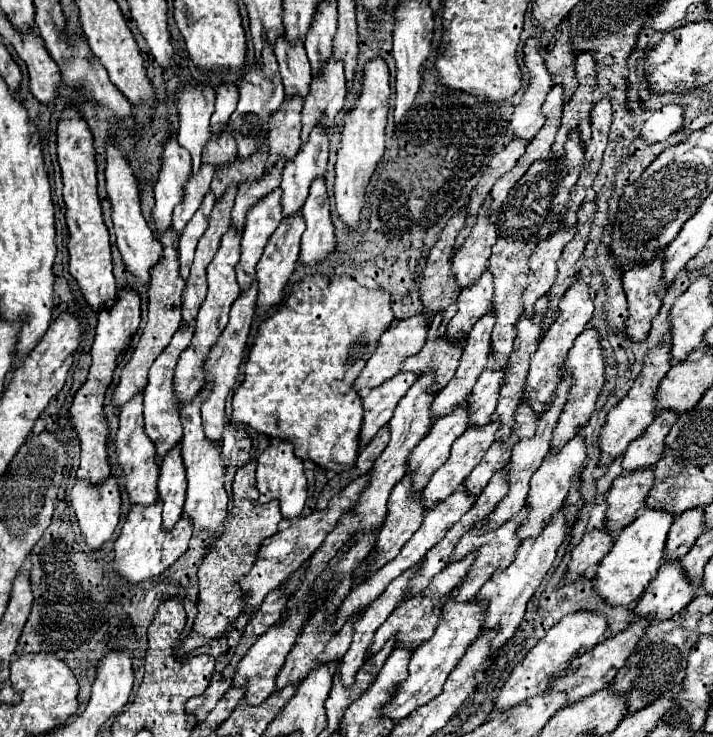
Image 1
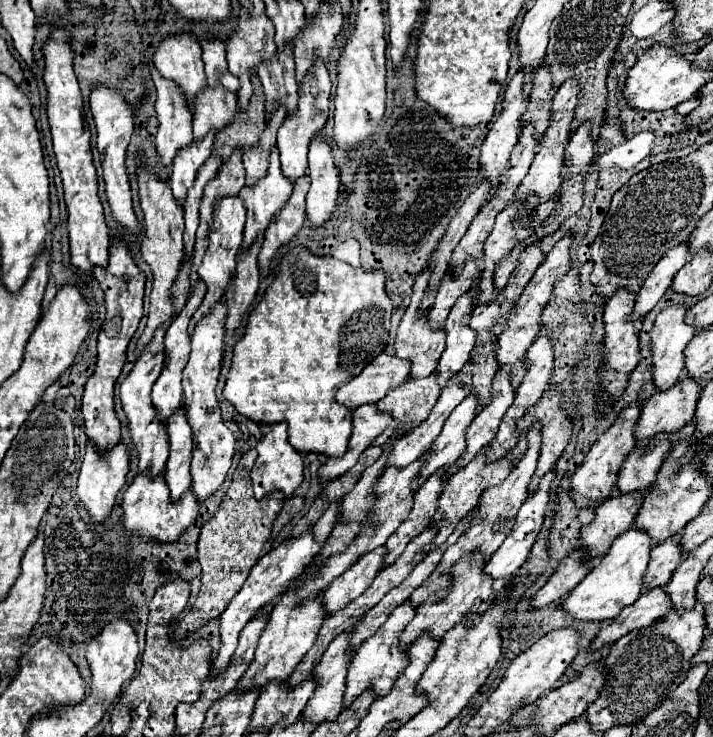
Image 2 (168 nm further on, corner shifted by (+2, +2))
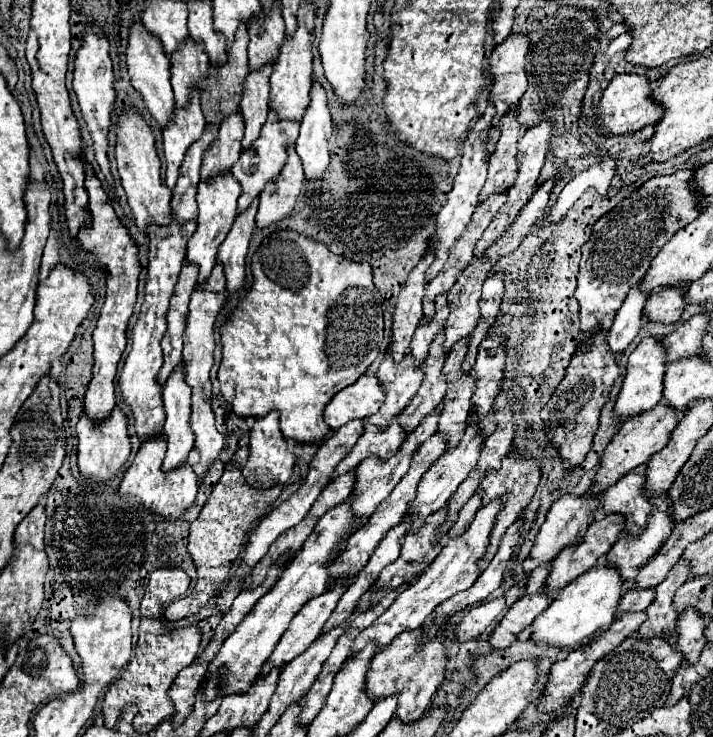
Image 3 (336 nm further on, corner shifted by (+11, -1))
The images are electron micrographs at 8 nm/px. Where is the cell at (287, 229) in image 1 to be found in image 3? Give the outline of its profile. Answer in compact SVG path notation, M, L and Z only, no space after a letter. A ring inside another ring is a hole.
M288 147L288 161L274 183L270 183L260 193L260 205L256 213L256 227L266 229L284 217L288 217L298 201L298 195L304 187L302 161L294 147Z

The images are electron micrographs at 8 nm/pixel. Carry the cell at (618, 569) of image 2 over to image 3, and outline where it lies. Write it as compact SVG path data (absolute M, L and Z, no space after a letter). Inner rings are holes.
M614 565L592 567L588 573L582 573L580 577L576 577L576 581L560 589L552 605L534 619L530 637L538 643L558 645L564 649L566 647L578 649L580 645L590 643L596 633L606 631L616 619L616 609L622 599L622 589L624 589L624 579Z

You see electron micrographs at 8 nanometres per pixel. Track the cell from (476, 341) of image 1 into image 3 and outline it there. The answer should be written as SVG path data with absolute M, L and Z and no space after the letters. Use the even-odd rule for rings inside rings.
M436 407L432 413L426 415L426 419L420 423L420 429L416 429L416 433L410 433L406 437L406 441L402 443L400 451L390 457L388 461L380 461L378 457L368 457L368 461L362 461L358 465L358 473L356 473L356 485L354 485L354 499L352 499L352 511L358 519L362 519L366 523L366 519L376 511L378 503L382 499L386 499L390 495L390 491L396 487L396 483L404 477L404 473L408 471L410 467L410 461L412 461L412 455L416 453L416 449L432 435L436 433L436 421L440 417L440 407Z

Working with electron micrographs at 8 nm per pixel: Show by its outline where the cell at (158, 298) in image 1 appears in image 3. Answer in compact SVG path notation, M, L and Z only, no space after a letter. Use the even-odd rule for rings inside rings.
M128 109L116 125L116 137L118 137L118 141L116 141L118 173L120 173L122 187L124 187L126 197L128 197L128 205L134 213L136 227L142 233L148 231L148 225L168 227L172 223L172 213L170 213L172 191L160 179L160 159L156 155L150 125L138 115L136 109Z

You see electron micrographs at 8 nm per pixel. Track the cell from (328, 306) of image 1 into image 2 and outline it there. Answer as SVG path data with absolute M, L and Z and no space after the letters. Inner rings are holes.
M293 246L287 250L281 250L277 256L277 264L275 264L275 280L271 282L271 286L265 290L263 300L251 310L247 326L245 326L245 334L237 340L235 344L235 352L233 352L233 364L231 370L227 374L227 382L225 382L225 398L237 408L239 414L251 418L253 422L261 422L261 424L275 424L285 420L289 424L289 442L295 450L299 452L317 452L317 454L325 454L325 456L341 456L347 450L347 442L351 436L351 410L345 410L345 406L335 402L335 392L347 384L351 378L355 378L357 374L361 374L361 370L377 356L385 350L387 346L387 338L389 338L389 318L391 318L391 310L393 304L385 292L385 274L383 270L363 270L363 268L353 268L333 256L315 256L309 250L305 250L303 246Z

